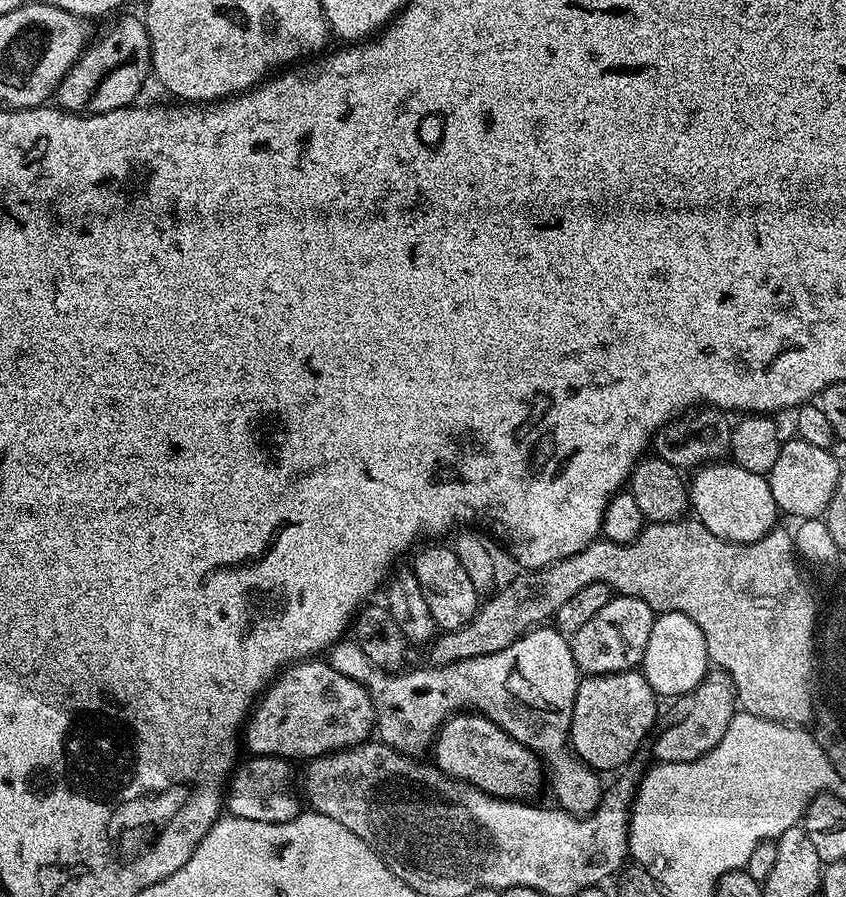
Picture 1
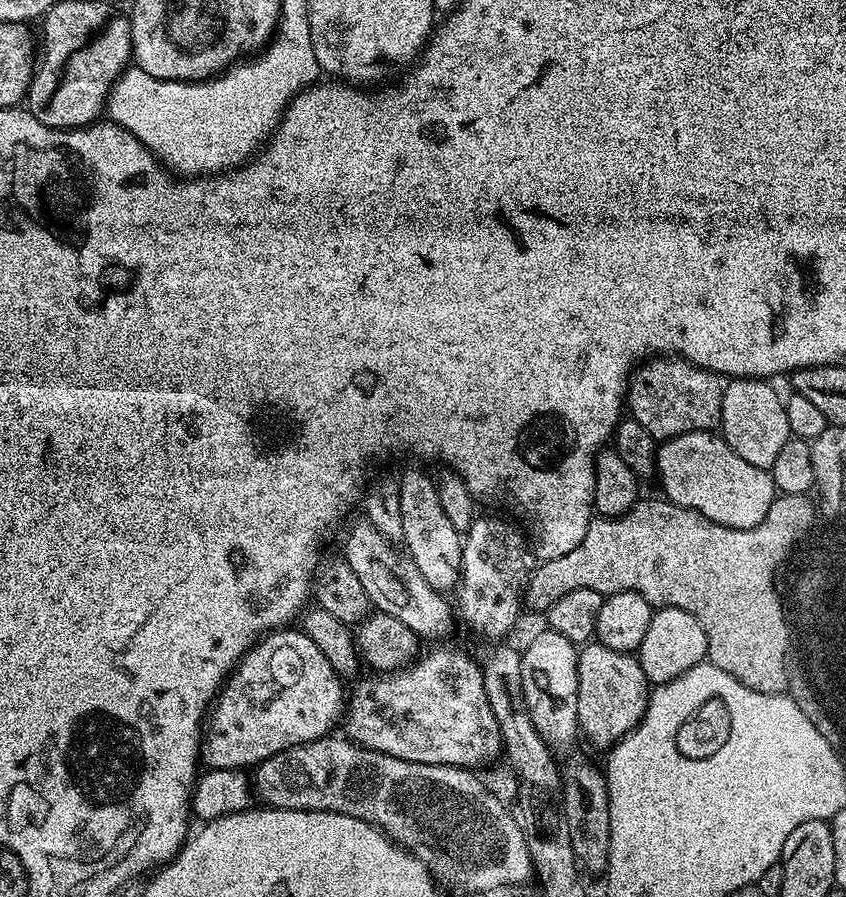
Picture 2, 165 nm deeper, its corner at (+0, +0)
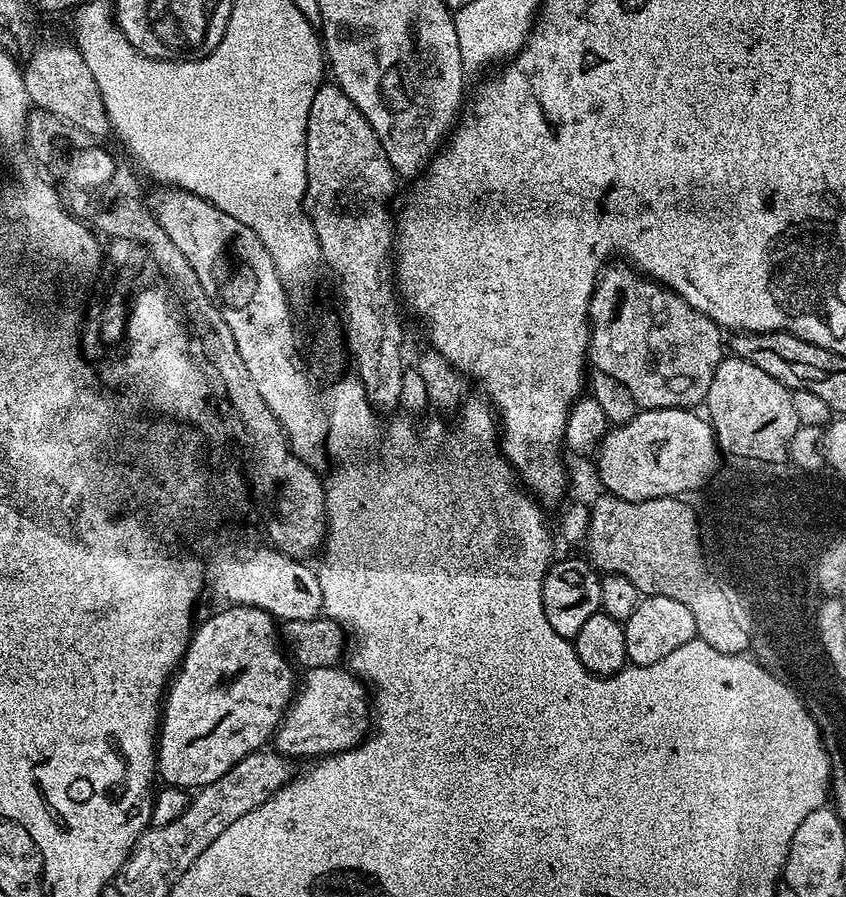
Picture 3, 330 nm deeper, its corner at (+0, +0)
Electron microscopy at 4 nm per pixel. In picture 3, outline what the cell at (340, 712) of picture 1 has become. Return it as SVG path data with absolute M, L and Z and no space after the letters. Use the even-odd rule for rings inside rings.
M241 604L221 608L224 609L214 613L209 620L201 624L199 621L162 701L156 770L159 779L164 779L163 783L168 786L199 790L210 782L218 782L226 770L242 762L242 758L251 752L261 751L267 745L264 743L273 739L276 727L298 688L297 677L292 677L293 665L282 651L274 617L261 608Z

